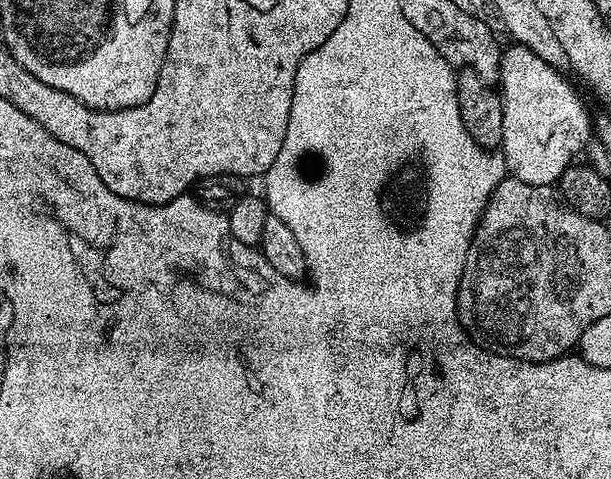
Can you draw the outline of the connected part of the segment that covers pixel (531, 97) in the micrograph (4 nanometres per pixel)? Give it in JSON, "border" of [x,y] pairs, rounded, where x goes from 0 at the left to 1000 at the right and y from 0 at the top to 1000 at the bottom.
{"border":[[[838,92],[820,111],[817,186],[825,209],[822,242],[822,319],[830,361],[861,384],[902,388],[915,382],[920,359],[928,347],[938,344],[943,319],[954,309],[972,280],[972,246],[962,240],[962,221],[956,205],[923,165],[918,148],[908,146],[887,117],[874,117],[867,100]]]}

